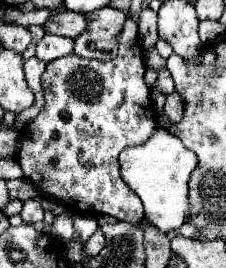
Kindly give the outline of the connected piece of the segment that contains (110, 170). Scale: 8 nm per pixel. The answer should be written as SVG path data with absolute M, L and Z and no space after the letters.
M127 18L125 26L123 26L123 32L119 34L119 54L117 58L109 60L109 62L99 62L99 60L89 60L89 58L81 58L77 54L71 54L71 56L63 56L59 60L53 60L47 64L43 76L41 76L41 82L43 82L43 92L45 92L45 108L39 112L39 116L29 122L23 130L21 130L21 142L19 142L19 154L17 154L17 162L21 164L23 168L23 174L25 178L29 178L37 190L43 194L43 196L49 196L49 198L55 198L59 200L65 208L73 210L73 212L89 212L89 214L109 214L117 220L127 220L127 222L141 222L143 220L143 208L139 204L139 198L135 196L135 192L131 192L127 188L127 184L121 180L121 174L119 174L119 160L117 156L121 154L123 148L129 148L129 146L137 146L137 144L143 144L145 140L149 140L149 136L157 130L157 118L153 116L153 108L151 108L151 98L149 98L149 88L143 80L143 74L145 74L145 64L143 64L143 50L141 50L141 44L139 44L139 38L137 38L137 24Z

